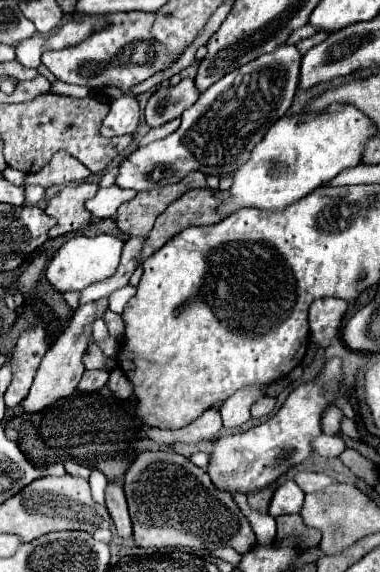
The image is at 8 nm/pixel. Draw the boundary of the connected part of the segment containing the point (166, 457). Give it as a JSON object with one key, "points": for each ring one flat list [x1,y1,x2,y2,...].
{"points":[[159,450,139,454,129,466,123,488,133,522,133,540,141,548,189,546,211,552,221,546,231,546,239,554,245,554,257,542,235,500,219,490,203,468,177,452]]}

